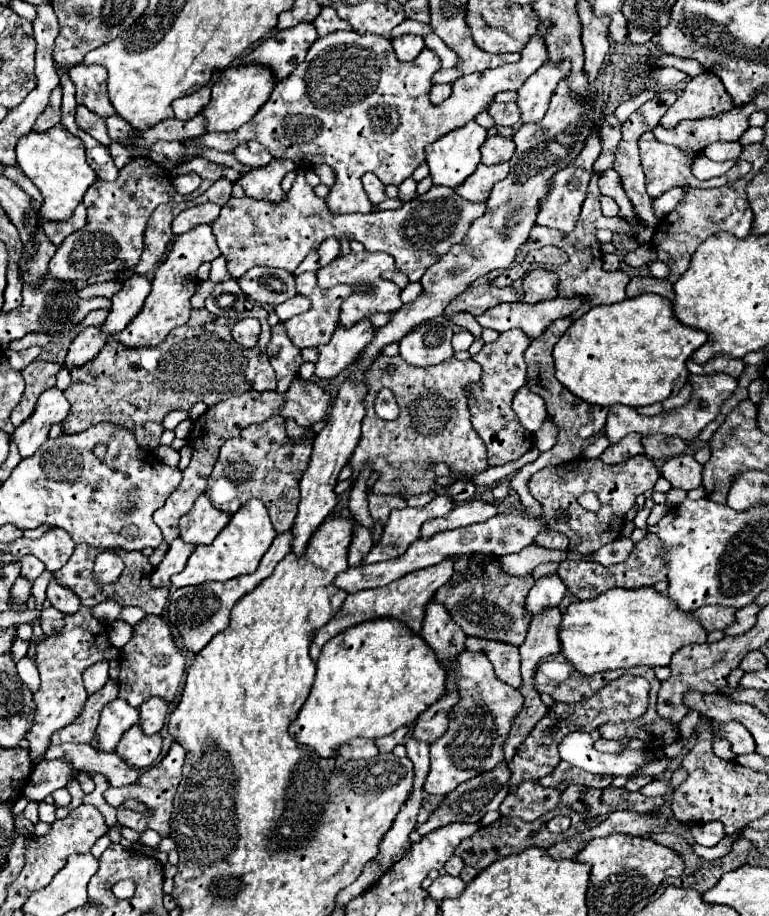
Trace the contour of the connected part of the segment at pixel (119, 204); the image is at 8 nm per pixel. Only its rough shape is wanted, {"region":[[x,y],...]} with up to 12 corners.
{"region":[[134,157],[84,195],[88,221],[50,275],[86,281],[134,267],[170,175]]}

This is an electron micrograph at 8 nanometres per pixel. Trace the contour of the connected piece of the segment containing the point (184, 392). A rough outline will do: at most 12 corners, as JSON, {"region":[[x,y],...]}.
{"region":[[192,311],[160,347],[70,371],[62,433],[108,421],[156,449],[170,411],[274,391],[268,311]]}

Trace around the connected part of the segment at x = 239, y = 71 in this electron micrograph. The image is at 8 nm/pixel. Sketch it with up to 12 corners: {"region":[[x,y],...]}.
{"region":[[232,65],[200,115],[208,133],[234,131],[268,101],[262,65]]}

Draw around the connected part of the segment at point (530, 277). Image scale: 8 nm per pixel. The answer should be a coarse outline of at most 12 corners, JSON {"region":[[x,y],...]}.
{"region":[[534,269],[524,277],[524,303],[558,297],[558,275]]}

